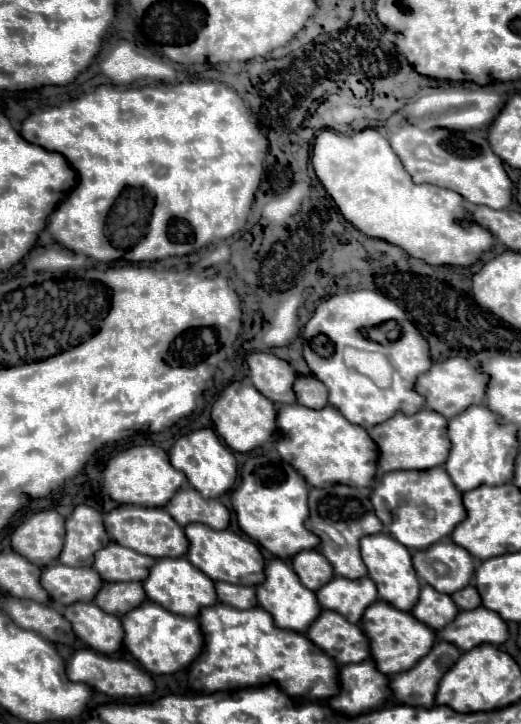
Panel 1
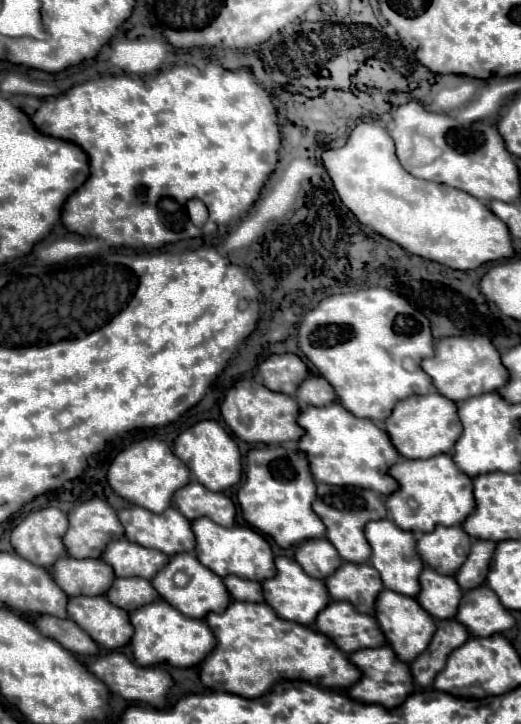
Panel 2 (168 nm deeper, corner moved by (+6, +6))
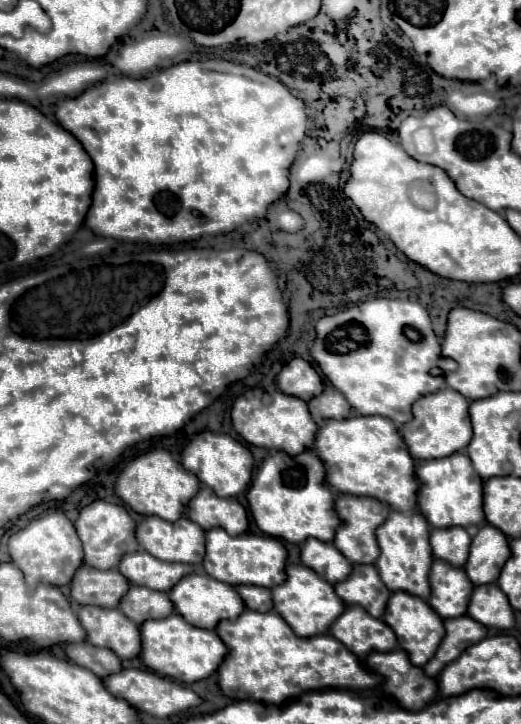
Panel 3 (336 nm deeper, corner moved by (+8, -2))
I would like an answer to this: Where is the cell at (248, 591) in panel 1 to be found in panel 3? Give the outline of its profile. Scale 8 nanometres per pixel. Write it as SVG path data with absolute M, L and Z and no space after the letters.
M236 586L236 590L242 596L242 600L244 600L248 610L270 612L274 608L272 592L268 588L260 588L260 586Z

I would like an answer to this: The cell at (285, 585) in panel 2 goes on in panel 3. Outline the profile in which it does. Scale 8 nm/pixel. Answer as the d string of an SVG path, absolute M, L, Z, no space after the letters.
M290 564L286 568L286 582L276 586L272 590L272 598L274 598L274 610L292 626L292 630L298 636L310 638L310 636L318 636L318 634L326 634L330 630L330 626L334 624L334 620L344 612L346 604L336 596L334 586L330 582L326 582L322 576L318 576L312 568L300 564Z

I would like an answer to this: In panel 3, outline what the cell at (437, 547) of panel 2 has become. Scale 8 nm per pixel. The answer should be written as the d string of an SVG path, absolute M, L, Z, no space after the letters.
M462 526L450 528L432 528L430 546L436 558L446 560L452 566L464 566L470 550L470 534Z

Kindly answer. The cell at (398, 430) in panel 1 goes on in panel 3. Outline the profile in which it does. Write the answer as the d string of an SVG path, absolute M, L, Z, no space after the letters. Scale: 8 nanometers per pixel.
M444 388L434 394L426 394L412 406L414 418L400 428L404 442L414 460L430 460L450 456L458 450L464 450L472 440L472 422L468 416L468 400L452 390Z

